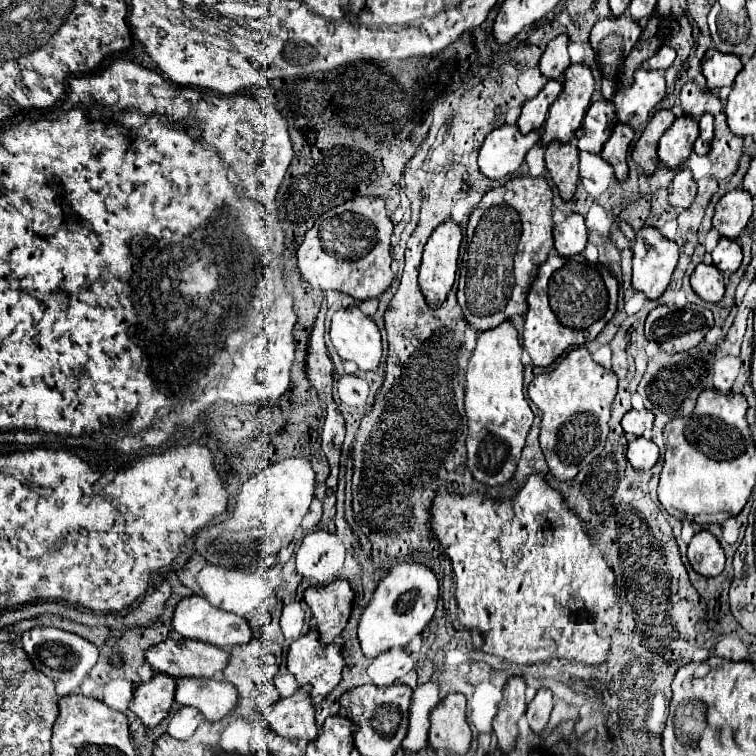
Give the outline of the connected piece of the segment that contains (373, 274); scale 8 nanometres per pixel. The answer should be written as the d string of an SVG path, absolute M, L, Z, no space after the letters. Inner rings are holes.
M353 198L345 204L319 216L311 230L307 230L303 244L297 250L299 270L303 280L319 290L337 290L367 300L381 296L393 280L391 272L391 244L393 224L381 198Z

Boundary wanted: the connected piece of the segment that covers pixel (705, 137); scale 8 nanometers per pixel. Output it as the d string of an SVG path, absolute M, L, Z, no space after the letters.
M703 114L699 120L699 138L695 142L695 152L699 156L705 156L709 152L711 140L713 140L713 116Z

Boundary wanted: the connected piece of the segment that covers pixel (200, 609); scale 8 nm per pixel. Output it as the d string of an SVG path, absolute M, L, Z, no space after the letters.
M197 594L181 598L181 602L177 604L177 608L173 612L171 624L183 638L209 642L209 644L221 646L221 648L231 648L235 644L245 644L245 642L251 640L251 628L249 628L245 618L241 618L233 612L227 612L227 610L215 608L203 596L197 596Z

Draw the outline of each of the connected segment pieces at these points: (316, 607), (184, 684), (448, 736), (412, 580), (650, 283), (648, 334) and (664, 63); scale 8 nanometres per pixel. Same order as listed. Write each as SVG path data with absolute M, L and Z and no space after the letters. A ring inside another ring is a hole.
M335 580L327 586L311 586L305 590L305 602L317 622L321 644L333 642L351 616L353 590L347 580Z
M177 678L175 702L197 708L205 720L217 722L237 704L237 688L213 678Z
M447 694L429 714L429 746L431 748L443 748L449 754L465 754L471 744L471 730L465 720L465 696L463 694Z
M421 562L411 564L397 564L389 568L387 576L379 580L371 600L361 610L357 638L361 642L361 650L365 656L375 658L389 648L403 648L407 646L413 636L421 634L423 628L431 622L435 606L437 606L439 582L431 568Z
M651 226L641 228L633 242L633 280L631 280L633 290L641 292L647 300L657 300L669 286L671 274L677 266L677 258L679 258L679 248L675 242L661 236L657 228Z
M657 306L645 320L645 338L657 342L667 354L677 354L697 346L711 326L713 314L703 306Z
M663 44L653 58L649 58L649 60L643 62L643 66L649 68L649 70L661 70L661 72L665 72L673 64L673 60L675 60L675 50L671 46Z

